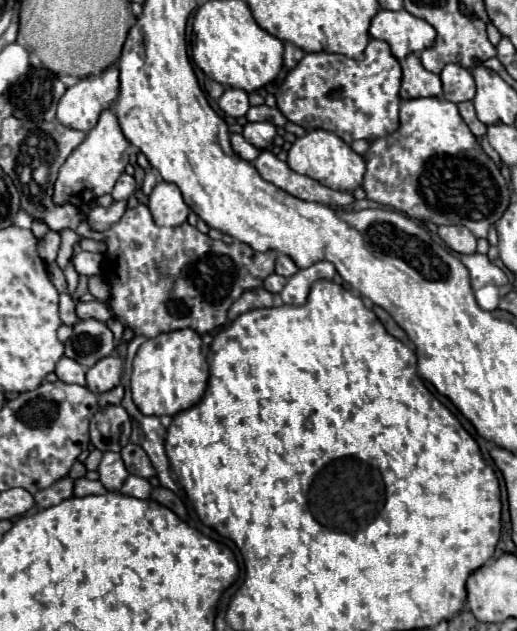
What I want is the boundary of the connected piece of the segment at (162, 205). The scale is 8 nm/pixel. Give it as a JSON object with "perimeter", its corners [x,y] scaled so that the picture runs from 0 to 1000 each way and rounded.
{"perimeter":[[[306,290],[286,312],[286,331],[302,357],[352,357],[364,344],[352,306],[333,290]]]}

